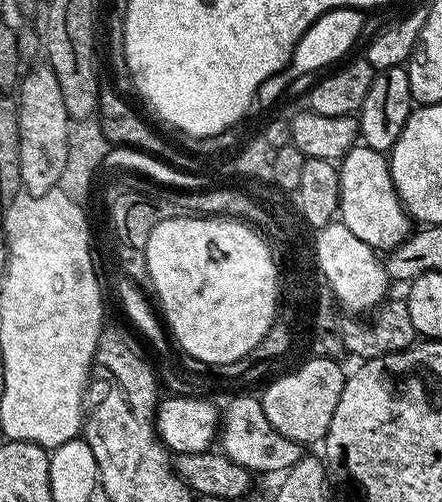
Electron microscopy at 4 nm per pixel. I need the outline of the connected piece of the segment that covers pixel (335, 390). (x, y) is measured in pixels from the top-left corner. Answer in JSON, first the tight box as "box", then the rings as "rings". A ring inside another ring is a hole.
{"box":[259,359,347,445],"rings":[[[307,359],[302,367],[279,376],[259,395],[265,418],[274,429],[283,437],[304,445],[320,444],[324,440],[331,425],[331,417],[335,417],[335,405],[339,405],[347,378],[347,371],[341,368],[342,364],[336,359]]]}

